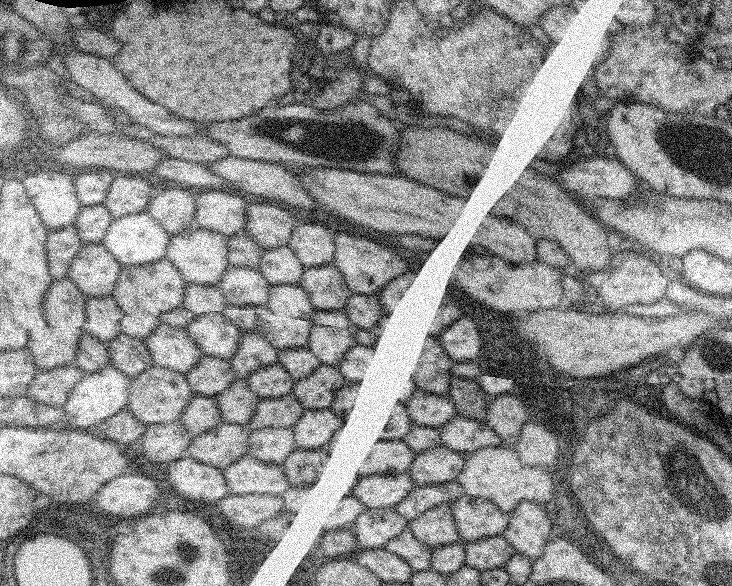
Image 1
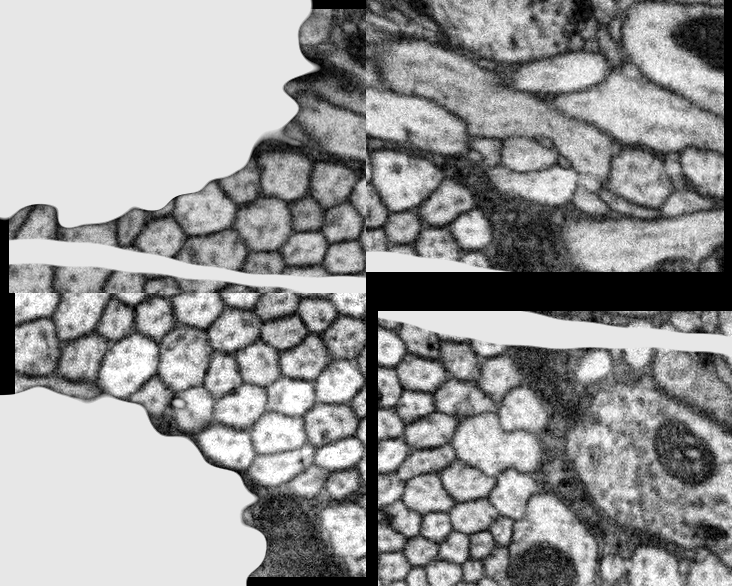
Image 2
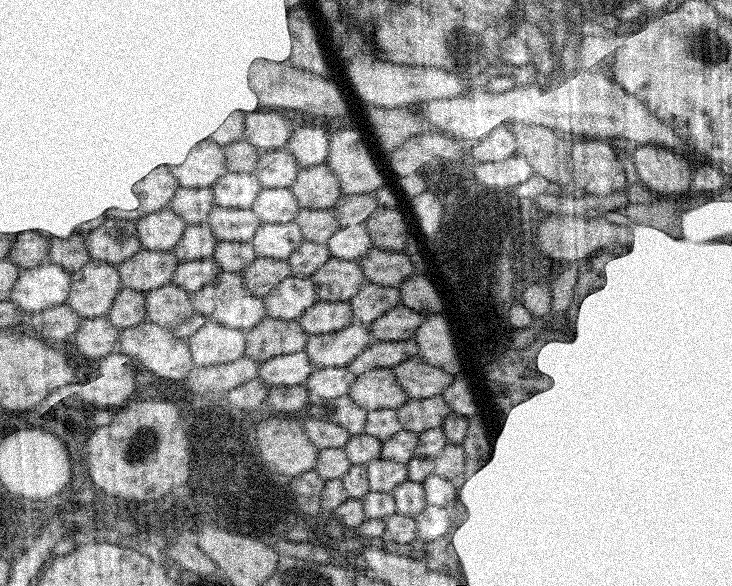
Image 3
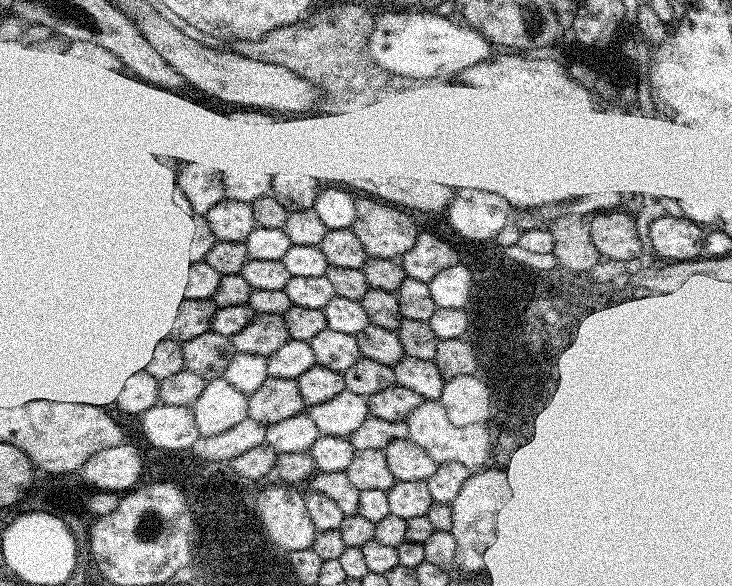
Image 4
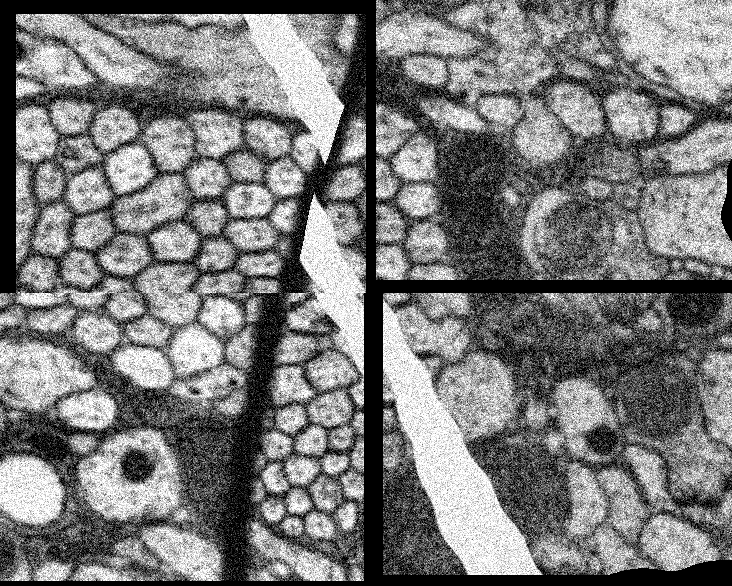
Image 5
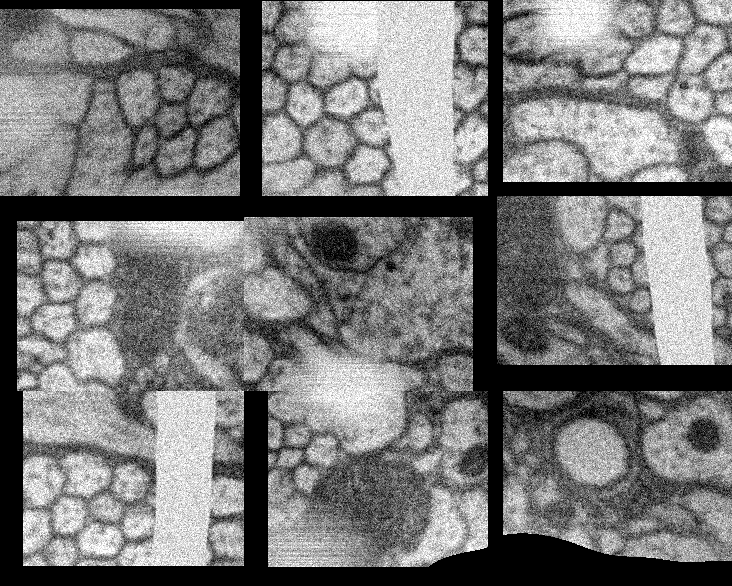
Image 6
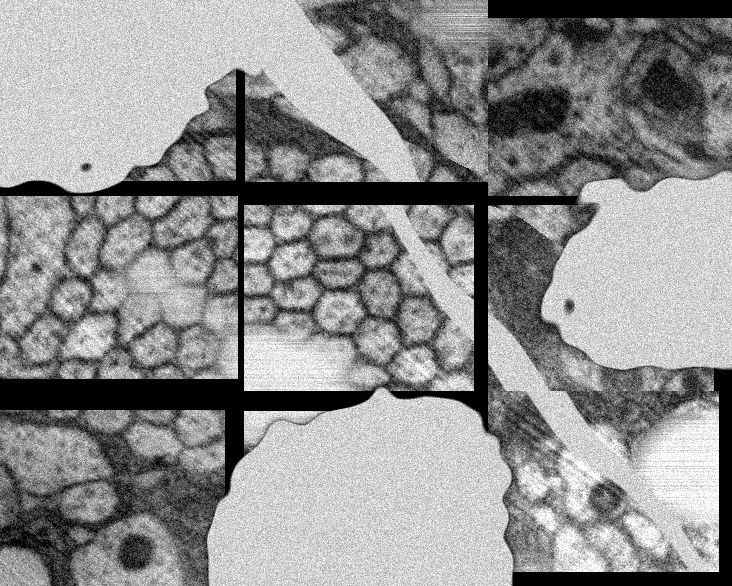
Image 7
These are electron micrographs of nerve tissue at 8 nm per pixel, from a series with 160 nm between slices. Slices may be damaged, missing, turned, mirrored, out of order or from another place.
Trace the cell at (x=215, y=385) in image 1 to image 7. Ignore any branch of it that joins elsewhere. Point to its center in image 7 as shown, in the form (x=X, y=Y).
(x=184, y=306)

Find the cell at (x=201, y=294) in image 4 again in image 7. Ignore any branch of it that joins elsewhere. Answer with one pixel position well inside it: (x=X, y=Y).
(x=194, y=263)

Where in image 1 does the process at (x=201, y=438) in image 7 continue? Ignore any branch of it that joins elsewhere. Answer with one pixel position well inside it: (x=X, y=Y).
(x=249, y=477)

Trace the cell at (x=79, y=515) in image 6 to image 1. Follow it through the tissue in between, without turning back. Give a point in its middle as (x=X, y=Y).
(x=202, y=256)

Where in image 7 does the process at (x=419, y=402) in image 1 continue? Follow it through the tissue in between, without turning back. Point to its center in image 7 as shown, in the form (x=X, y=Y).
(x=379, y=341)

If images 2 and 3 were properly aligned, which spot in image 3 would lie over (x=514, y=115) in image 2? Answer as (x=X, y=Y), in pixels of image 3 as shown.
(x=417, y=124)

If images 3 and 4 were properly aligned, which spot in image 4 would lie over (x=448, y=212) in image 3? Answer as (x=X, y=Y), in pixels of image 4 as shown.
(x=465, y=287)

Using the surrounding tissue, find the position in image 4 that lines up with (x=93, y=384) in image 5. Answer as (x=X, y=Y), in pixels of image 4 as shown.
(x=130, y=441)

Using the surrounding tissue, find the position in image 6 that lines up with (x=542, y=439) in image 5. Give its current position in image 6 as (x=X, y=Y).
(x=414, y=466)

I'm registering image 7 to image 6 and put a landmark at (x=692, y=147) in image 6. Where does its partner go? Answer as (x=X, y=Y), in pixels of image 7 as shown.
(x=111, y=462)

